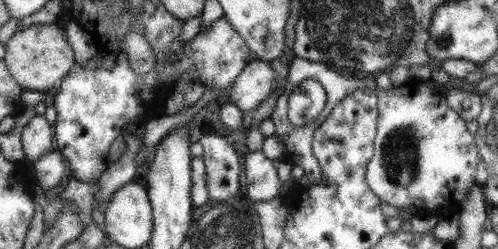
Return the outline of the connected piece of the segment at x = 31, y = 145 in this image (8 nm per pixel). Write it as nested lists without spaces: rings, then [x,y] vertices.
[[[36,114],[30,120],[30,124],[24,129],[23,146],[29,165],[56,149],[55,127],[52,127],[45,114]]]

